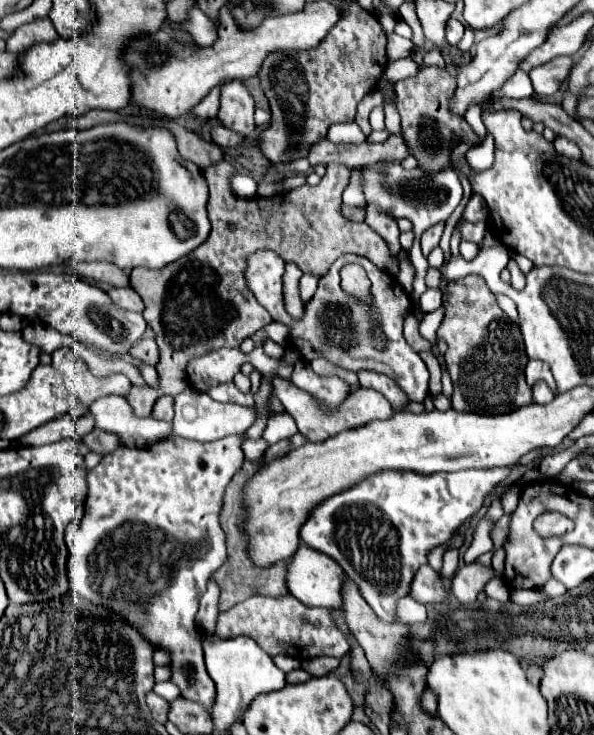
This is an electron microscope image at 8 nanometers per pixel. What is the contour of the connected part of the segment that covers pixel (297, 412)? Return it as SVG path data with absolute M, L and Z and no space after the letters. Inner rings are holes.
M273 377L269 383L271 383L271 395L283 403L283 407L289 415L293 415L299 431L309 441L325 441L345 429L353 429L357 425L365 425L369 421L385 419L385 417L393 415L393 407L389 405L389 401L371 387L359 387L355 391L351 391L349 397L337 407L337 411L327 411L321 401L317 401L315 397L309 397L307 391L301 391L297 385L293 385L291 381L287 381L283 377Z

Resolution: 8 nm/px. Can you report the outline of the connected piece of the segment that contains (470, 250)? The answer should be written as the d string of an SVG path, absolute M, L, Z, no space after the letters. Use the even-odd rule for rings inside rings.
M461 241L459 251L461 251L461 257L463 257L465 261L471 261L471 259L475 259L475 257L477 257L479 247L477 247L475 243L471 243L471 241Z

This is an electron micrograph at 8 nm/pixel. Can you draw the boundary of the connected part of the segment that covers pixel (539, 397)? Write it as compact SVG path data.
M539 381L537 385L533 385L533 397L535 403L549 403L555 397L555 393L543 381Z

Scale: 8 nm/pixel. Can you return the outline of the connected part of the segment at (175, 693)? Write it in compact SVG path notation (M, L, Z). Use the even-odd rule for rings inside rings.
M163 681L163 683L155 683L153 691L155 691L155 693L159 695L159 697L163 697L165 701L175 701L175 699L179 697L179 689L177 689L177 685L173 685L171 681Z

